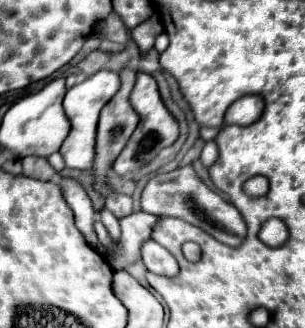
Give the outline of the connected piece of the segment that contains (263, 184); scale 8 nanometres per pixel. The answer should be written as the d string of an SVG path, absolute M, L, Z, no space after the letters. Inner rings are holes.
M251 177L251 181L247 181L245 189L251 195L261 195L267 191L267 179L265 177Z

